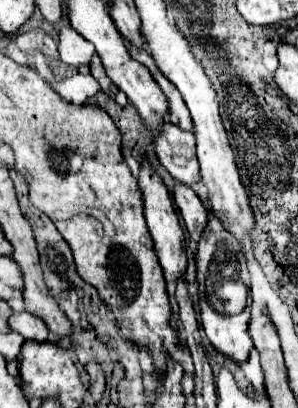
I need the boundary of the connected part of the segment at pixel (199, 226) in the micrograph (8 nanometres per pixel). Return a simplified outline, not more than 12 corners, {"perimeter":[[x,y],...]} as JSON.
{"perimeter":[[177,184],[175,204],[193,242],[207,226],[207,210],[193,188]]}

